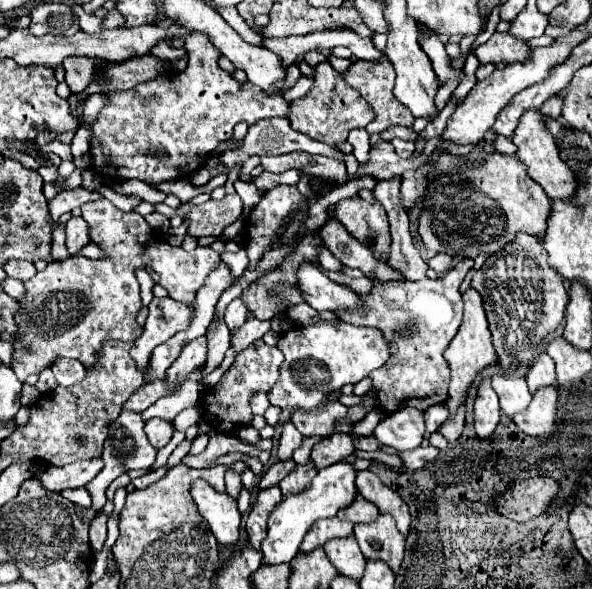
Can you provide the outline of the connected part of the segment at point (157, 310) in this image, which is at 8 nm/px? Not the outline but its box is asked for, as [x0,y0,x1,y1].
[132,297,194,371]

